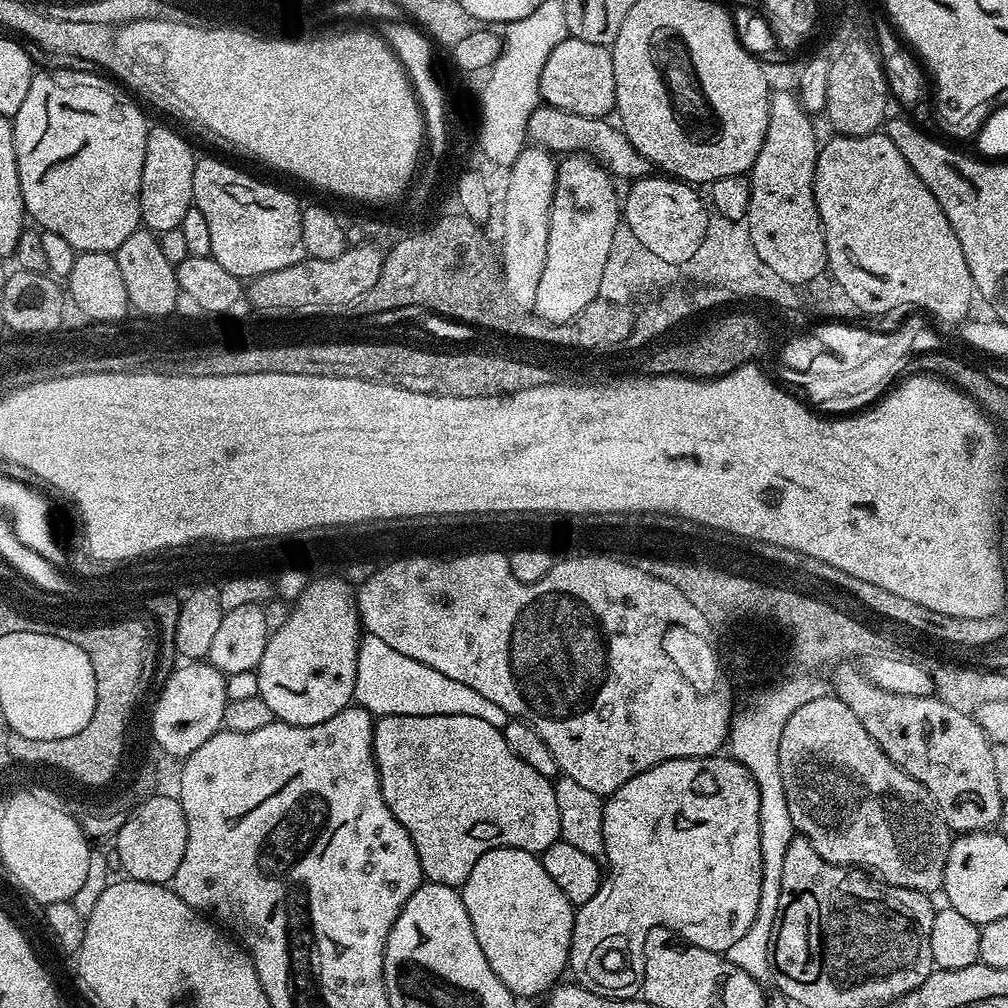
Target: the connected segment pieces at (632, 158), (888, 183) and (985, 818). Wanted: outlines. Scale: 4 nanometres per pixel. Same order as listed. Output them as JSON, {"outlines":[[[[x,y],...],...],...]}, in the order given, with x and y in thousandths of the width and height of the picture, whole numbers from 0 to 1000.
{"outlines":[[[[537,102],[526,113],[524,121],[524,139],[533,147],[541,147],[549,153],[582,153],[584,156],[590,157],[594,162],[603,168],[608,176],[616,175],[620,181],[636,179],[639,175],[648,174],[649,164],[637,153],[633,153],[633,149],[621,137],[621,133],[610,122],[603,123],[602,118],[593,116],[578,116],[577,113],[566,112],[565,109],[558,109],[548,107],[544,102]]],[[[870,129],[862,135],[835,135],[826,134],[826,139],[821,139],[813,144],[810,152],[810,176],[808,177],[808,196],[812,204],[813,219],[817,225],[817,235],[819,236],[819,252],[821,253],[820,269],[825,270],[828,285],[833,286],[841,298],[854,311],[866,310],[873,313],[876,310],[885,310],[888,306],[901,306],[905,308],[916,308],[918,311],[926,310],[933,317],[948,317],[952,319],[961,313],[964,306],[964,294],[966,298],[966,287],[964,285],[964,273],[958,264],[958,252],[954,252],[954,244],[950,241],[950,232],[946,232],[946,224],[942,224],[942,216],[931,204],[931,196],[923,192],[919,181],[903,169],[903,161],[895,157],[895,152],[891,150],[891,145],[883,141],[883,137],[876,130]]],[[[842,662],[835,664],[832,677],[832,691],[835,696],[839,696],[844,713],[855,716],[855,720],[859,720],[859,728],[863,728],[863,732],[871,736],[876,746],[895,764],[899,764],[903,772],[919,780],[923,792],[927,792],[935,812],[945,826],[966,825],[966,819],[975,819],[977,823],[986,819],[986,812],[992,812],[994,808],[996,794],[988,790],[987,771],[981,749],[984,742],[976,737],[978,728],[975,724],[964,718],[960,711],[952,710],[947,703],[930,698],[929,695],[885,690],[879,687],[868,686],[861,680],[856,680],[856,676],[850,674],[849,669]]]]}

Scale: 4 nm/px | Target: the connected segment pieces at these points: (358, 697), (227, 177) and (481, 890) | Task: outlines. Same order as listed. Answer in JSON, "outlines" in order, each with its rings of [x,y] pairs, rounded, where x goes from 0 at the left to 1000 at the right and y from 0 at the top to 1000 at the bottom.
{"outlines":[[[[362,630],[355,645],[355,661],[353,662],[353,676],[351,677],[351,694],[358,702],[369,707],[370,711],[379,710],[449,710],[458,708],[462,712],[478,712],[478,716],[486,716],[486,720],[499,724],[506,711],[500,707],[498,700],[486,696],[486,692],[474,688],[467,681],[453,677],[450,673],[442,673],[431,661],[423,661],[411,653],[403,653],[403,649],[395,649],[391,641],[383,641],[379,633]]],[[[195,158],[192,165],[190,201],[200,208],[208,227],[209,255],[239,276],[281,268],[303,256],[297,202],[282,187],[253,179],[218,159]]],[[[513,841],[486,842],[478,847],[478,851],[474,851],[474,855],[470,855],[470,863],[466,863],[455,886],[462,899],[462,907],[466,907],[470,931],[474,931],[478,946],[482,946],[482,954],[486,954],[486,962],[490,962],[490,966],[498,970],[509,988],[519,990],[532,988],[535,984],[543,985],[559,969],[556,967],[563,960],[571,906],[562,887],[554,883],[550,871],[542,867],[540,854],[533,846]]]]}

